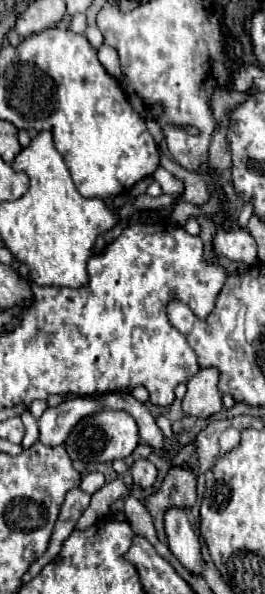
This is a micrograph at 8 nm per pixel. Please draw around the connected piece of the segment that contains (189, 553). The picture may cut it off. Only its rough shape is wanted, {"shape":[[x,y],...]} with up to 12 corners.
{"shape":[[168,508],[164,528],[172,554],[202,574],[200,540],[186,508]]}

